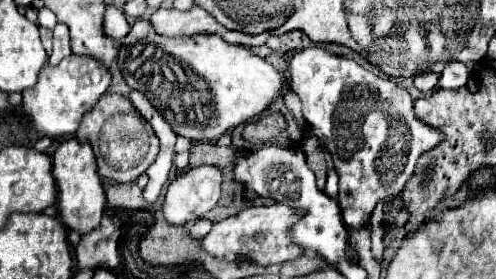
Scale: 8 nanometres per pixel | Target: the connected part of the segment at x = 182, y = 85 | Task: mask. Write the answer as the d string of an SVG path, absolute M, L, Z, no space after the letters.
M137 20L131 32L119 42L117 68L121 70L125 82L141 92L157 112L169 122L177 136L185 136L191 142L215 142L219 136L231 132L235 126L245 124L261 116L285 90L287 78L277 72L265 58L253 54L245 46L225 44L221 36L193 36L193 38L167 38L155 32L151 22Z

